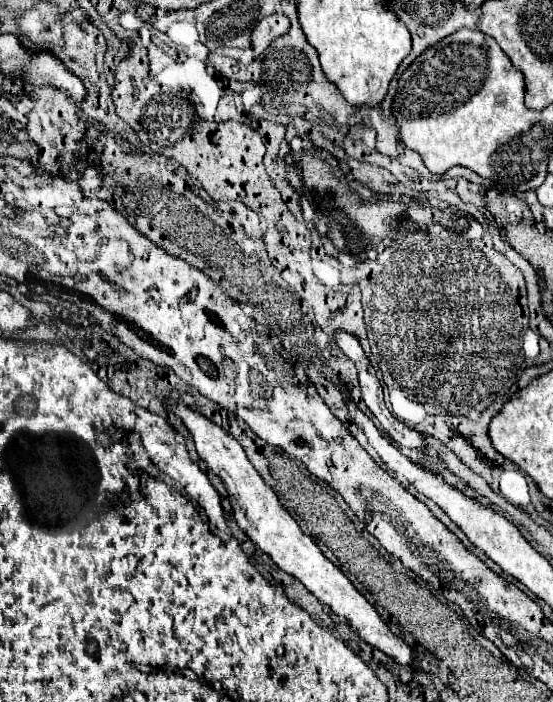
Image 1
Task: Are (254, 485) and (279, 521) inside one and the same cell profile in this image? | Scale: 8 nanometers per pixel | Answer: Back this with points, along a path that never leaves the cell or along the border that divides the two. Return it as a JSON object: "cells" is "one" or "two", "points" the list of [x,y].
{"cells":"one","points":[[271,510]]}

